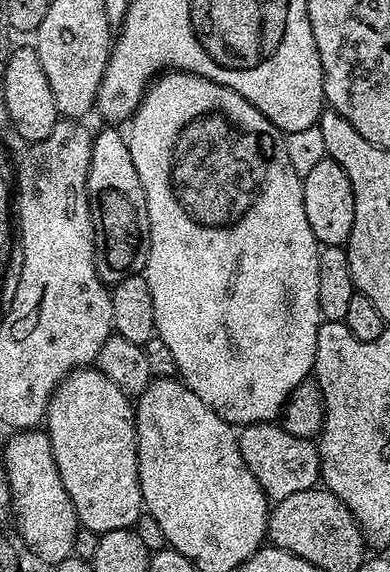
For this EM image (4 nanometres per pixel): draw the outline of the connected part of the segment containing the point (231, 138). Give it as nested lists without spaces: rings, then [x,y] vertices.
[[[183,70],[163,73],[147,89],[142,95],[142,103],[129,119],[129,126],[128,141],[132,164],[136,164],[136,176],[140,176],[148,208],[150,251],[144,277],[148,292],[152,292],[155,335],[164,340],[164,344],[168,344],[172,351],[172,360],[176,360],[178,369],[177,377],[225,422],[235,428],[251,426],[257,422],[274,422],[281,415],[293,390],[314,373],[316,336],[324,321],[320,312],[320,243],[316,240],[312,227],[308,225],[308,216],[304,212],[302,179],[298,177],[292,164],[288,164],[286,139],[282,131],[274,127],[272,120],[268,120],[264,112],[248,104],[248,100],[244,100],[240,92],[232,92],[232,88],[216,84],[199,74],[185,74]]]

